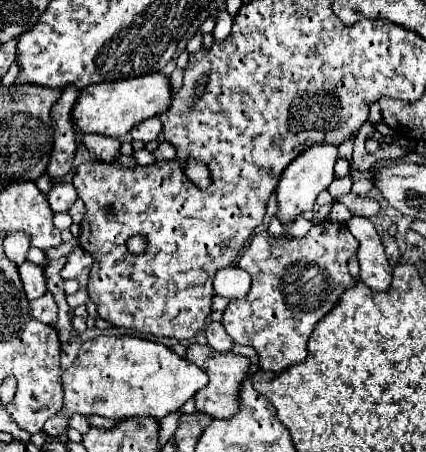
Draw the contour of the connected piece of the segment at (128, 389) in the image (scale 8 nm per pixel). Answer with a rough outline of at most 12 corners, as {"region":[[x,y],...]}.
{"region":[[83,342],[63,372],[73,412],[113,420],[179,410],[207,374],[161,342]]}

